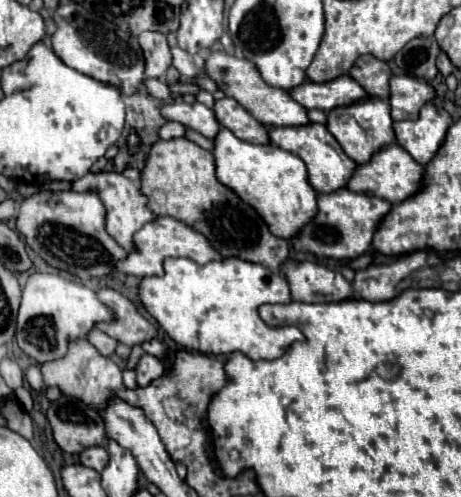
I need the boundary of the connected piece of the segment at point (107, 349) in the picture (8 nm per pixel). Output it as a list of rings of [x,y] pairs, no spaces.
[[[92,328],[90,334],[88,334],[88,342],[96,346],[96,350],[102,354],[102,356],[112,356],[116,346],[118,346],[118,340],[112,340],[108,334],[100,332],[98,328]]]

